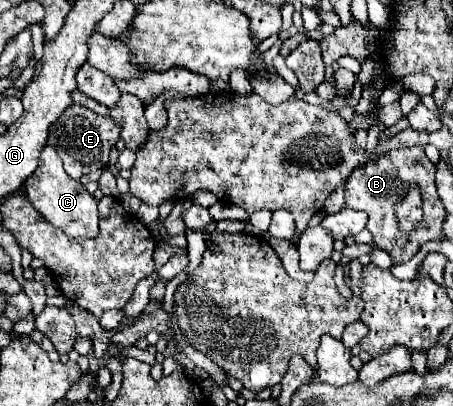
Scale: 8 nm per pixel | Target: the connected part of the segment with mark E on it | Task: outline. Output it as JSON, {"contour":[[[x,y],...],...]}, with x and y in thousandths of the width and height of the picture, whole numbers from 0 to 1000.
{"contour":[[[152,261],[148,276],[139,276],[121,300],[117,315],[108,315],[108,345],[104,355],[117,360],[126,369],[126,379],[135,384],[139,404],[143,404],[143,424],[174,443],[227,409],[236,409],[241,399],[241,374],[254,360],[254,350],[263,345],[263,320],[267,310],[249,300],[245,286],[219,286],[183,261]]]}

